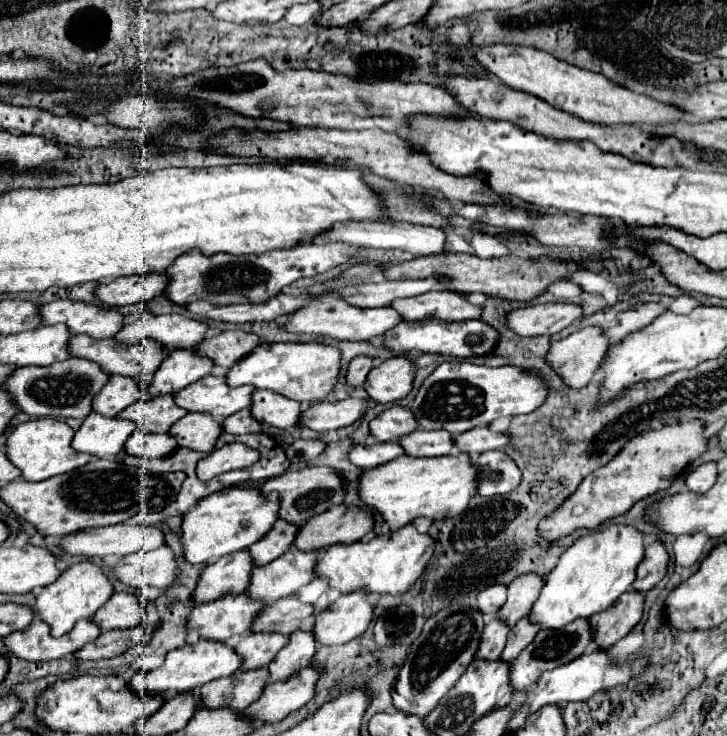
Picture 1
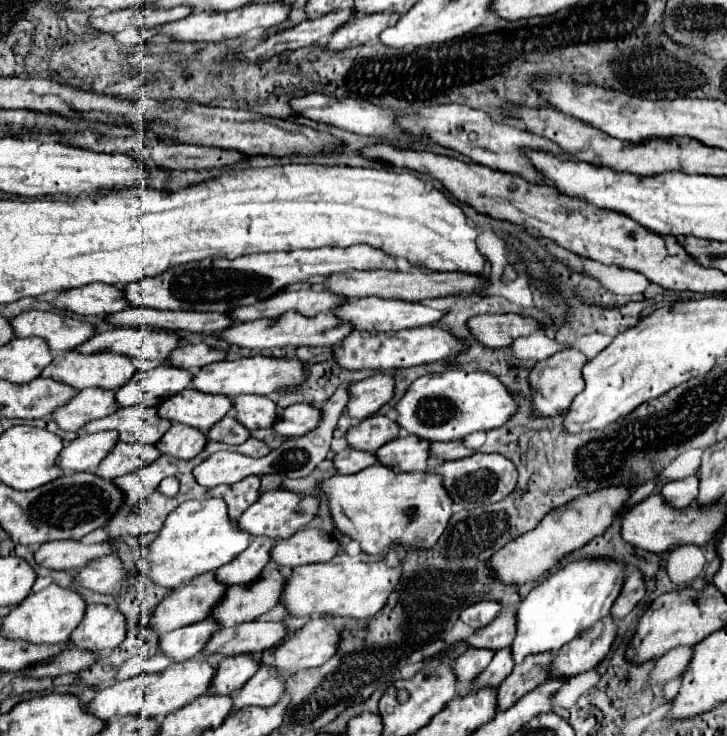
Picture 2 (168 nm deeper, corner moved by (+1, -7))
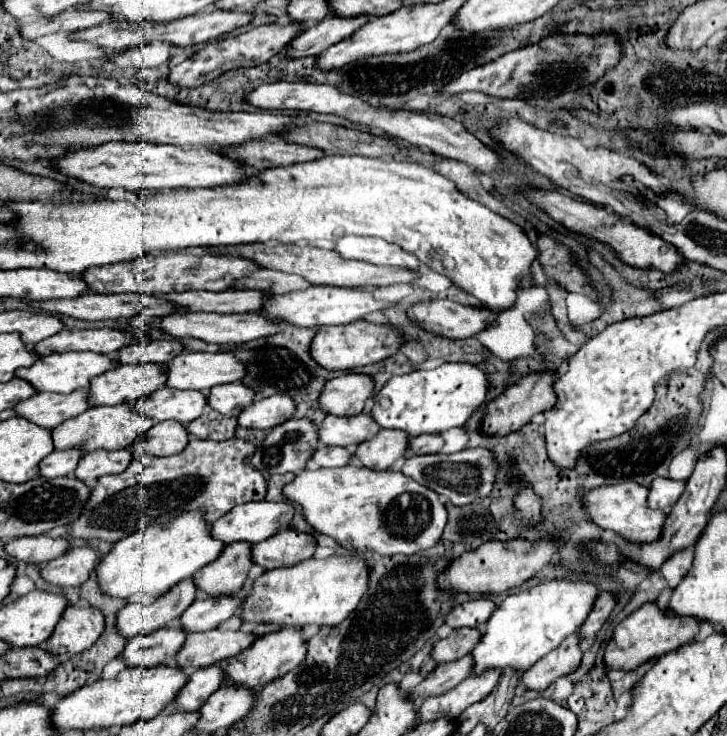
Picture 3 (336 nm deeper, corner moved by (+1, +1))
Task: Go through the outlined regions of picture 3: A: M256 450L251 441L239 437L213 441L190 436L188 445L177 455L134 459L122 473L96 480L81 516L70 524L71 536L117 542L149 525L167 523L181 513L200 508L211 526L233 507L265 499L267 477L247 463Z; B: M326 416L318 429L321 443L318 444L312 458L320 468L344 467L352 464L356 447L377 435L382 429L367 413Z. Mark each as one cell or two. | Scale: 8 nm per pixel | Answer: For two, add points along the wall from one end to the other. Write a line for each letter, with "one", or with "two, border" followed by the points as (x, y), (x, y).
A: one
B: two, border (321, 443), (347, 446), (353, 450)

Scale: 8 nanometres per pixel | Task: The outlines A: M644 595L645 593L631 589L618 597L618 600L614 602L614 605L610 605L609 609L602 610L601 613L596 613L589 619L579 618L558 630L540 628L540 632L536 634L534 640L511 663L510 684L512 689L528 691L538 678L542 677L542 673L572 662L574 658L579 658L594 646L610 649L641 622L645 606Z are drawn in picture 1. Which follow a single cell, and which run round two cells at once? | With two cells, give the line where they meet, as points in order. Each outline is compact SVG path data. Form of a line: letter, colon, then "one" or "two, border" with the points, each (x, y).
A: two, border (589, 619), (588, 622), (593, 632), (595, 645)

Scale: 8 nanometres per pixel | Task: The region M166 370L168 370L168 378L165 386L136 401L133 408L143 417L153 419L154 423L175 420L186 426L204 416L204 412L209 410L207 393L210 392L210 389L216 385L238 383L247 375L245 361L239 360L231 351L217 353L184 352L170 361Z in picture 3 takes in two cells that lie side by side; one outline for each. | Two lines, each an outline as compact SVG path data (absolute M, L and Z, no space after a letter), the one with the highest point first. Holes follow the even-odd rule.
M184 352L167 364L165 386L210 392L216 385L238 383L247 375L246 363L228 352Z
M164 386L136 401L133 404L133 408L143 417L153 419L154 423L175 420L178 423L182 423L182 425L189 426L190 422L204 416L204 412L209 410L209 401L208 394L201 390L179 390Z

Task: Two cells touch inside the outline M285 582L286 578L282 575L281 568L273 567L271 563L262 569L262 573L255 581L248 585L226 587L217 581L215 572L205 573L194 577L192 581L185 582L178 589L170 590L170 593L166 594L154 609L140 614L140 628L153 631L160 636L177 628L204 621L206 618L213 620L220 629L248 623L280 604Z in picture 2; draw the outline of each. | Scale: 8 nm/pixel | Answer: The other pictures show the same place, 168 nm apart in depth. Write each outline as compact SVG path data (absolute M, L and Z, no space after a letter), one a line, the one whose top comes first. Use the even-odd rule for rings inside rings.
M270 563L262 569L259 577L248 585L232 585L217 601L213 610L209 613L208 619L213 620L220 629L234 627L241 623L248 623L255 620L259 615L267 613L275 605L280 604L281 593L284 591L286 578L281 573L281 568L273 567Z
M215 572L194 577L192 581L185 582L178 589L170 590L170 593L166 594L165 598L154 609L140 614L140 628L146 631L153 631L160 636L177 628L187 627L187 625L192 625L198 621L204 621L204 619L208 618L217 601L221 600L221 596L223 596L226 590L227 587L217 581Z

